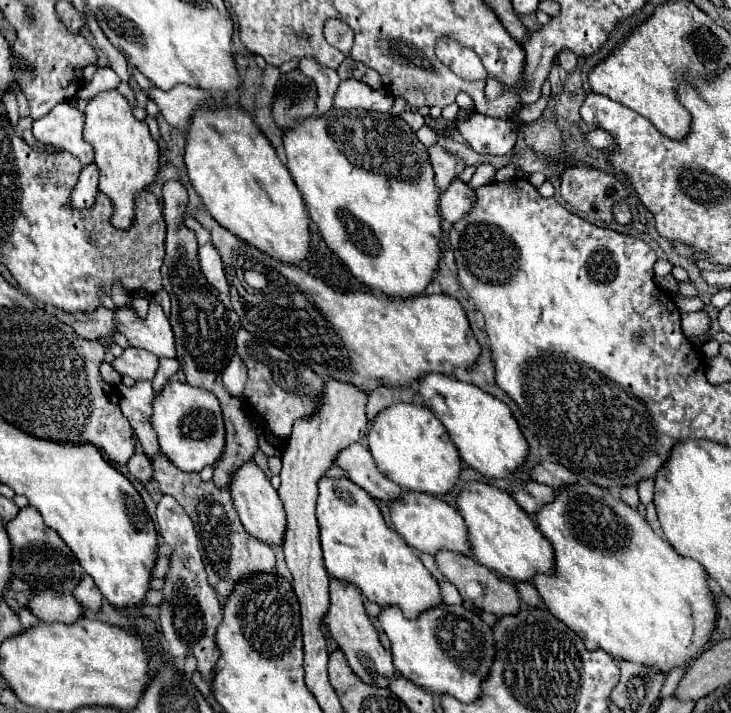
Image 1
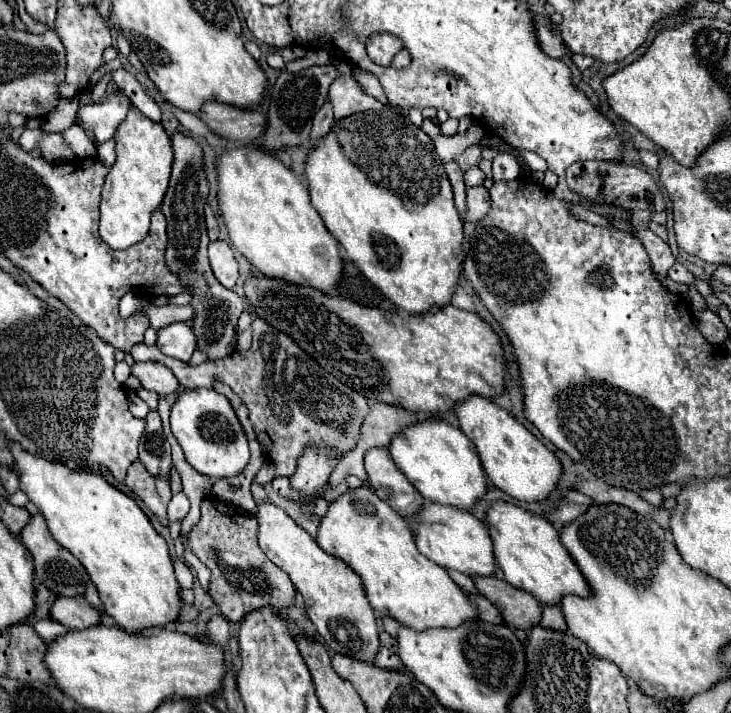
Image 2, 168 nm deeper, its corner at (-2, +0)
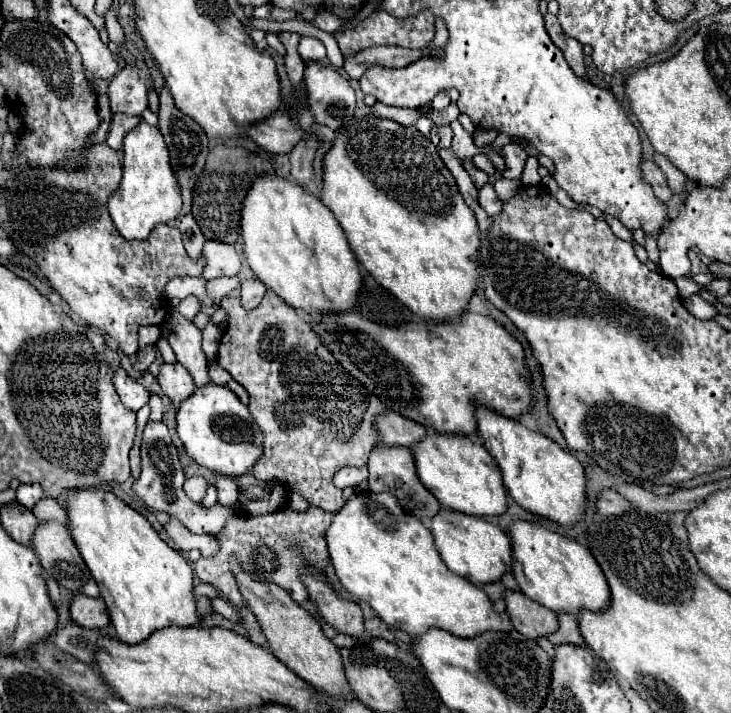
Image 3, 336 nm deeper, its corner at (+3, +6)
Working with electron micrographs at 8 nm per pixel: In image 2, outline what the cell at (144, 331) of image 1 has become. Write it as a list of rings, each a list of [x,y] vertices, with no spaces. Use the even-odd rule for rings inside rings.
[[[184,322],[168,324],[166,328],[158,330],[156,348],[166,356],[188,362],[194,354],[194,334],[190,332],[190,326],[186,326]]]

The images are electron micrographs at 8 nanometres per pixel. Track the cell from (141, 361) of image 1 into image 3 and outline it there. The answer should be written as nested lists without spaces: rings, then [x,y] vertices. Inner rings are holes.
[[[179,362],[177,364],[163,364],[157,380],[159,380],[165,396],[175,404],[175,408],[179,408],[179,404],[185,398],[189,398],[195,390],[195,384],[193,384],[189,372]]]

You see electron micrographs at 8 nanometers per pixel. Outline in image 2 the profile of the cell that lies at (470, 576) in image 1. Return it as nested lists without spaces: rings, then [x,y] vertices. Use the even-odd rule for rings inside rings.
[[[474,576],[472,580],[476,590],[500,610],[506,624],[528,630],[540,622],[540,602],[526,590],[514,588],[496,576]]]

